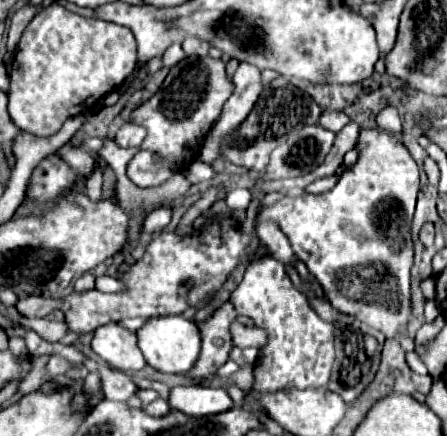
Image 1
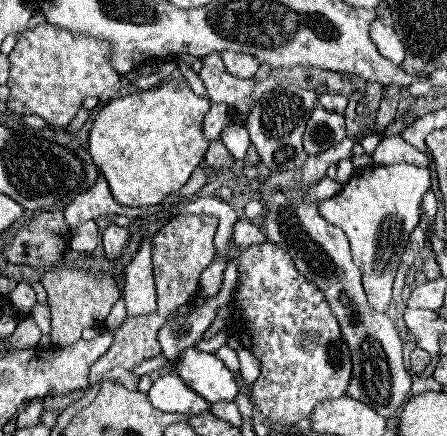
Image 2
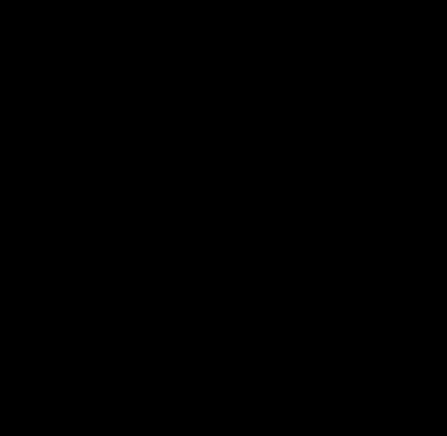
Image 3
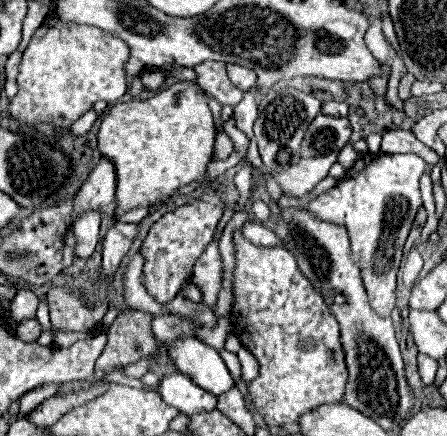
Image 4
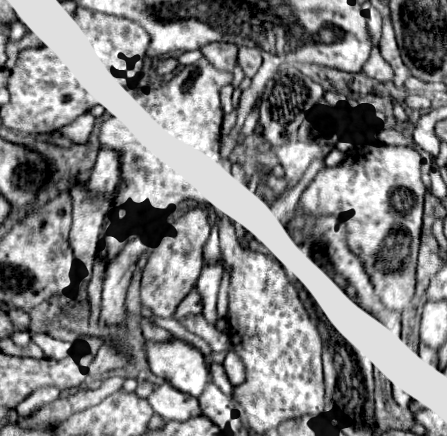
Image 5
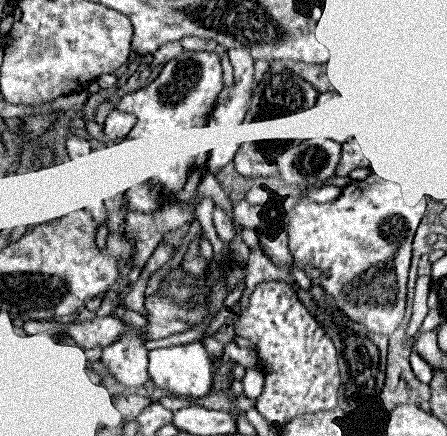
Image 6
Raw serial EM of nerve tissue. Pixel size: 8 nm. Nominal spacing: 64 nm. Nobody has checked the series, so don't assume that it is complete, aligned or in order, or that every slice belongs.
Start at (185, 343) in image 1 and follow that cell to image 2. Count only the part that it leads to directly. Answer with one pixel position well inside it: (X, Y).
(203, 372)

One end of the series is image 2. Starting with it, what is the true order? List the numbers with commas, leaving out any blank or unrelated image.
2, 4, 5, 6, 1

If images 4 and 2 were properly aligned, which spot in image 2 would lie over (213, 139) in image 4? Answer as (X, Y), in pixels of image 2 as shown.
(207, 139)

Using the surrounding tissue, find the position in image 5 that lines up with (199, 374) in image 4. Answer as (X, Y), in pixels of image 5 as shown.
(182, 379)

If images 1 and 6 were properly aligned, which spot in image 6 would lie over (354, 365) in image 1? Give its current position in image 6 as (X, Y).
(358, 379)

